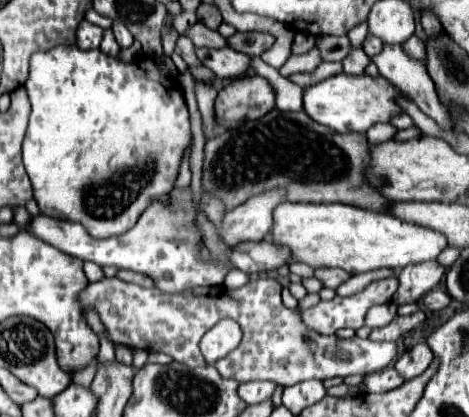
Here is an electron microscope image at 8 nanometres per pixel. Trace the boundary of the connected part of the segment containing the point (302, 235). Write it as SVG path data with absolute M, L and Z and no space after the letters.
M282 203L274 211L272 241L288 245L294 261L318 267L340 267L354 273L366 273L374 269L402 271L406 265L434 261L440 251L448 247L448 241L438 231L420 227L416 223L402 221L390 213L378 213L344 203Z

